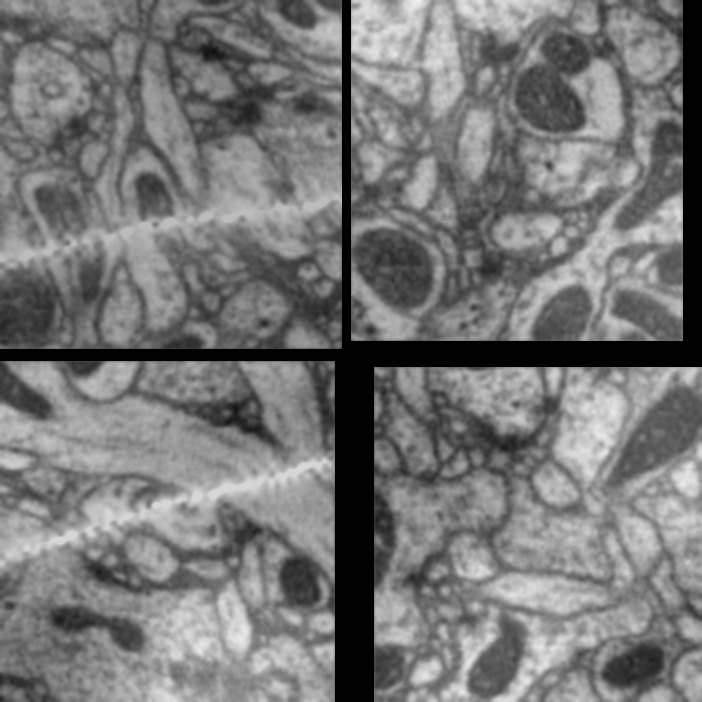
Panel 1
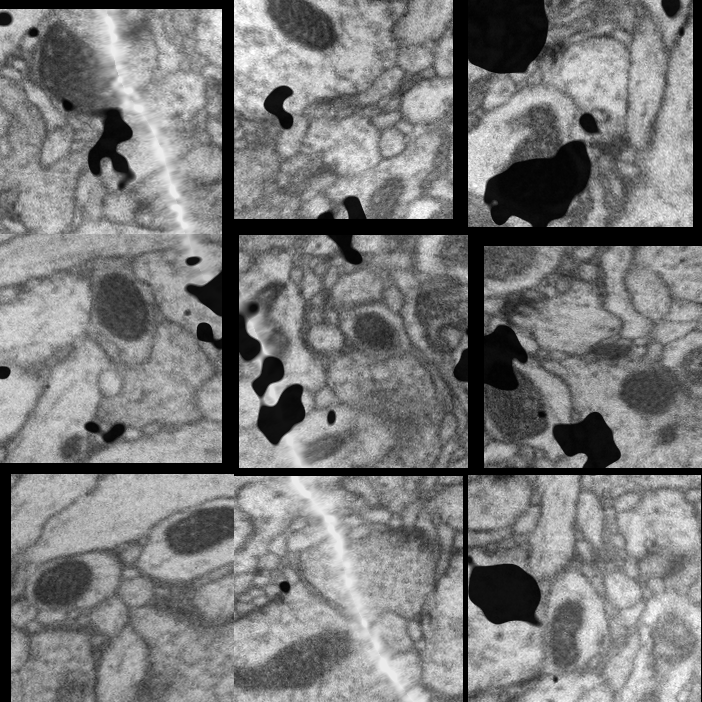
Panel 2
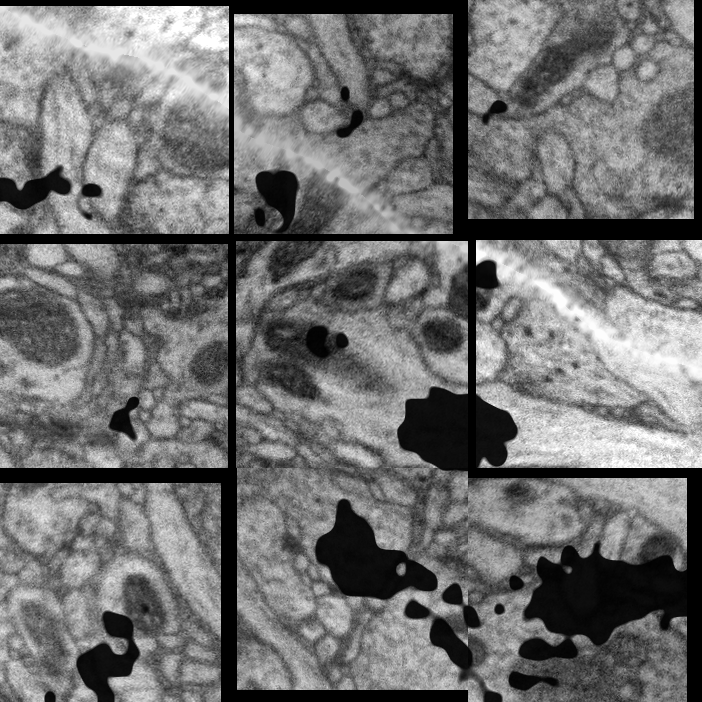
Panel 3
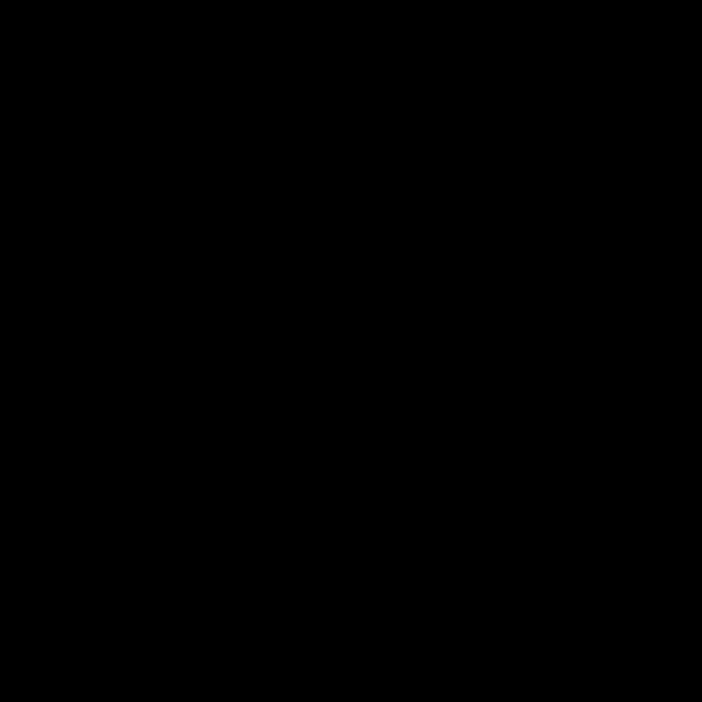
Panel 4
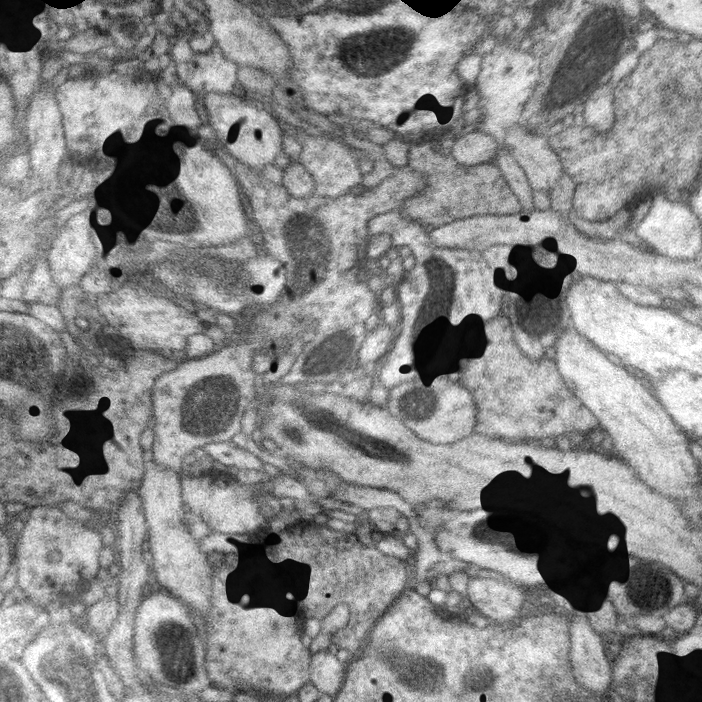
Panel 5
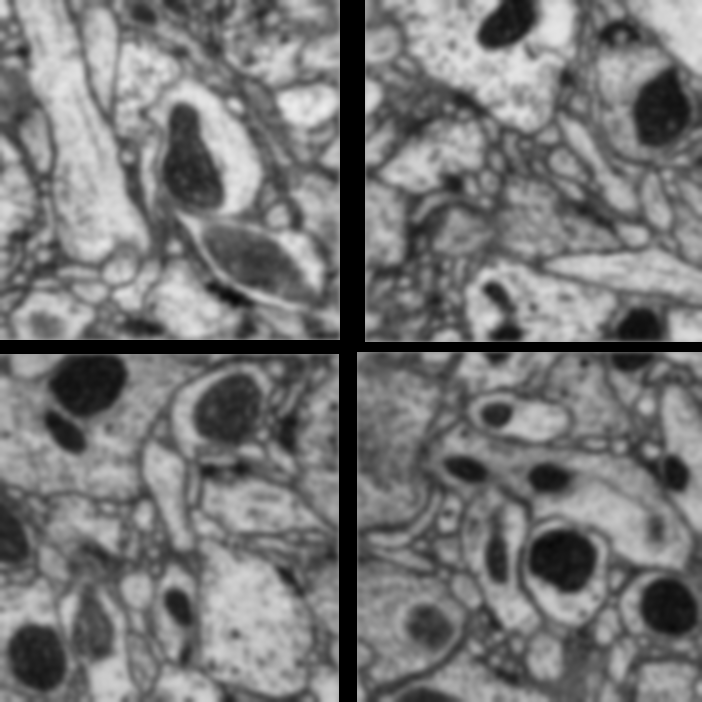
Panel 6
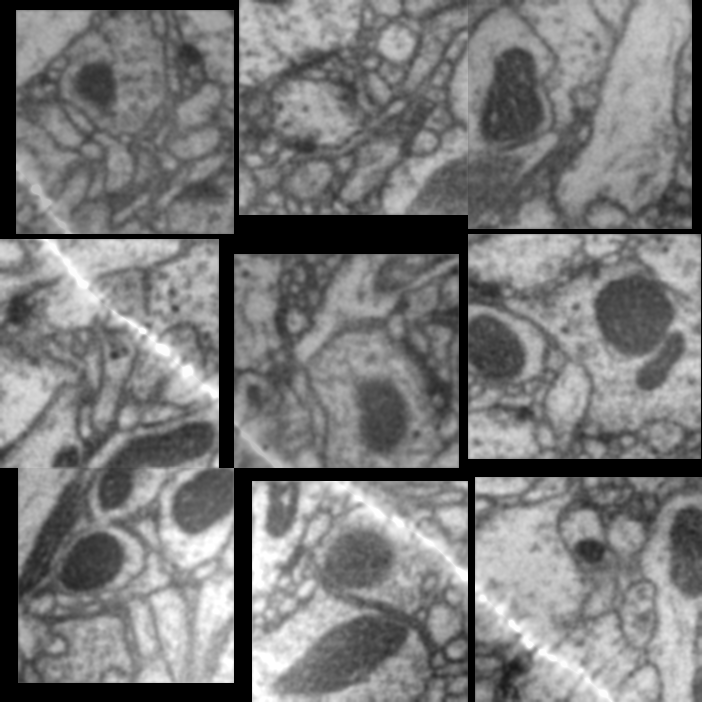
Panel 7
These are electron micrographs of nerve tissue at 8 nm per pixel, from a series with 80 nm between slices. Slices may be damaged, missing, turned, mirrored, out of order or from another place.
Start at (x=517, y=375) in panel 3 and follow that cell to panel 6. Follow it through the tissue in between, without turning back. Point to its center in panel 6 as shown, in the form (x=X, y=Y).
(x=578, y=382)

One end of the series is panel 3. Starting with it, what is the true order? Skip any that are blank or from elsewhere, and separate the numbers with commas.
3, 1, 5, 2, 6, 7

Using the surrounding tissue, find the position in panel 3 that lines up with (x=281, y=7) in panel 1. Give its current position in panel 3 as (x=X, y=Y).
(x=287, y=384)

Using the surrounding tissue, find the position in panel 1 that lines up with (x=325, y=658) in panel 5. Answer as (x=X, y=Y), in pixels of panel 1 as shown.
(x=331, y=243)

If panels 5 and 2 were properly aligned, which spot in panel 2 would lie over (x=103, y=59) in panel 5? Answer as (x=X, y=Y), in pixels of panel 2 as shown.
(x=584, y=29)

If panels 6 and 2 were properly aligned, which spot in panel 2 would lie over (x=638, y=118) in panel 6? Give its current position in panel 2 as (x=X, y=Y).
(x=104, y=81)

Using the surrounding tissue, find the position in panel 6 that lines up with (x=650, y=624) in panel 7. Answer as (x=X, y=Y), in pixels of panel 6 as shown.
(x=132, y=674)

